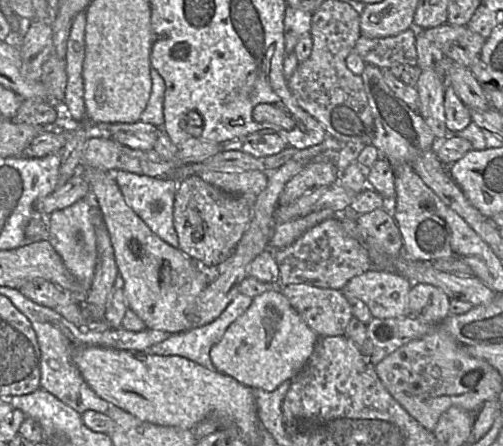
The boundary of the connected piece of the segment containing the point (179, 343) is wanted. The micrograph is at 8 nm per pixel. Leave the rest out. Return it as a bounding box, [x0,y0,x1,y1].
[145,294,252,371]

